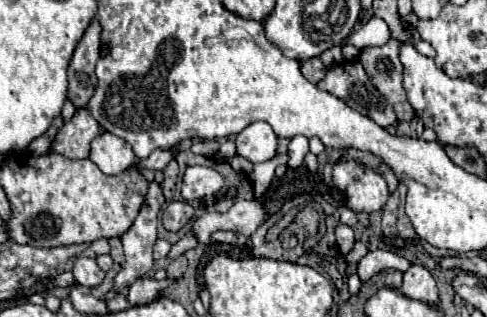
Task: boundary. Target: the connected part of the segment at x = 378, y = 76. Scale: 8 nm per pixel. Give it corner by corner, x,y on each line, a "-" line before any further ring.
391,39
383,47
365,47
361,49
359,61
365,67
365,73
369,81
377,87
377,91
391,101
397,119
399,121
411,121
415,117
413,107
409,105
405,97
405,89
401,85
401,75
403,75
403,65
397,57
399,41

